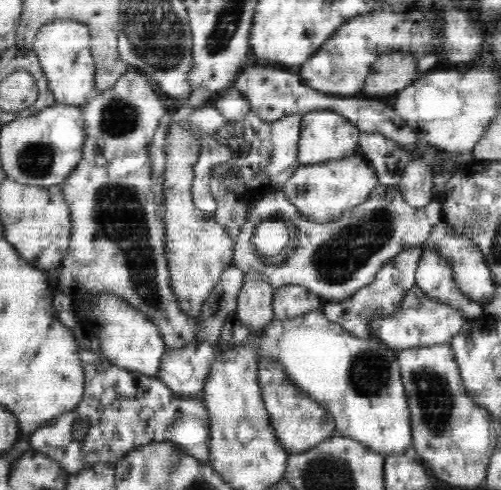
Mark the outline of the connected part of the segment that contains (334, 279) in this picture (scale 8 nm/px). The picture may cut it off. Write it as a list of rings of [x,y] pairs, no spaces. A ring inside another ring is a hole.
[[[378,183],[370,197],[350,207],[342,217],[328,223],[316,223],[304,218],[298,208],[290,203],[283,190],[265,194],[254,202],[250,219],[241,227],[235,239],[233,259],[246,275],[248,270],[261,270],[265,273],[274,291],[284,285],[301,285],[317,293],[325,301],[342,301],[348,299],[374,281],[378,270],[396,257],[401,251],[420,246],[430,237],[431,229],[440,221],[440,202],[432,201],[430,205],[417,209],[403,200],[400,186],[385,187]]]

